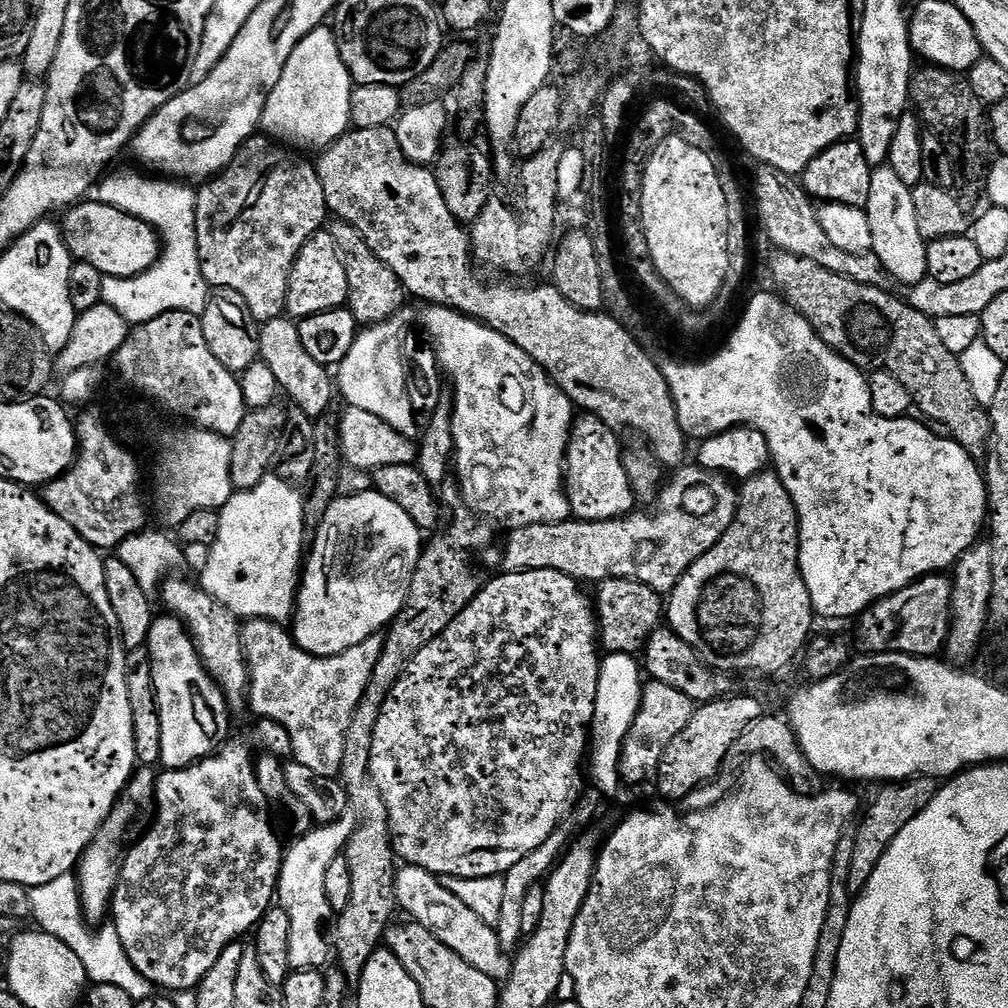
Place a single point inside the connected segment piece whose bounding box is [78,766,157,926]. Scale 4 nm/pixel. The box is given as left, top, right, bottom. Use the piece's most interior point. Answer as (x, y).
(99, 868)

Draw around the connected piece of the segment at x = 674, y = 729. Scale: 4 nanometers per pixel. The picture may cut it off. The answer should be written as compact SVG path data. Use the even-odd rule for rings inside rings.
M649 679L643 685L640 694L640 709L624 739L620 767L626 773L626 780L632 784L640 784L643 780L651 781L660 771L662 754L666 754L666 746L686 730L686 722L690 722L694 711L694 701L686 698L682 690L674 690L674 686L666 686L666 682Z

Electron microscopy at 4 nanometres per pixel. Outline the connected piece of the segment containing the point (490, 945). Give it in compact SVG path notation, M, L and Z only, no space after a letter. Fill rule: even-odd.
M413 864L397 867L396 902L399 911L408 915L405 917L425 927L434 938L445 943L470 966L474 966L474 969L480 970L497 982L508 979L512 972L513 957L500 944L495 927L478 918L478 914L474 914L474 910L470 910L470 906L466 906L462 898L450 894L450 890L440 884L439 876Z

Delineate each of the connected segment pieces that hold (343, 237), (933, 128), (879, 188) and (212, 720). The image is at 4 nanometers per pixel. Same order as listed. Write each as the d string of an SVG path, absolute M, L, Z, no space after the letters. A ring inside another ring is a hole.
M333 219L326 230L330 238L334 238L334 246L338 246L338 260L342 262L342 270L346 270L348 287L346 307L354 314L357 325L381 324L389 316L395 316L401 311L405 307L406 293L398 274L394 274L394 270L390 270L390 266L386 266L386 262L378 259L374 250L370 250L370 246L366 246L362 234L358 234L354 226L338 219Z
M924 66L913 75L910 100L922 121L923 127L942 142L946 154L950 154L950 166L954 166L954 186L951 192L967 210L974 209L982 200L988 183L988 170L994 159L994 145L990 124L986 119L986 106L970 90L967 79L961 73L947 72L944 68Z
M880 166L873 171L866 211L872 235L872 252L880 259L881 266L900 284L919 284L928 275L928 245L918 234L918 218L914 214L912 189L906 186L906 182L899 180L898 174L894 174L892 168Z
M171 614L163 615L157 615L153 619L146 645L152 663L154 690L156 691L156 701L160 711L160 721L162 722L160 764L165 769L185 768L211 756L229 739L228 715L230 715L230 709L223 690L216 685L214 678L206 670L206 666L196 649L196 644L192 640L192 635L189 634L178 617Z

